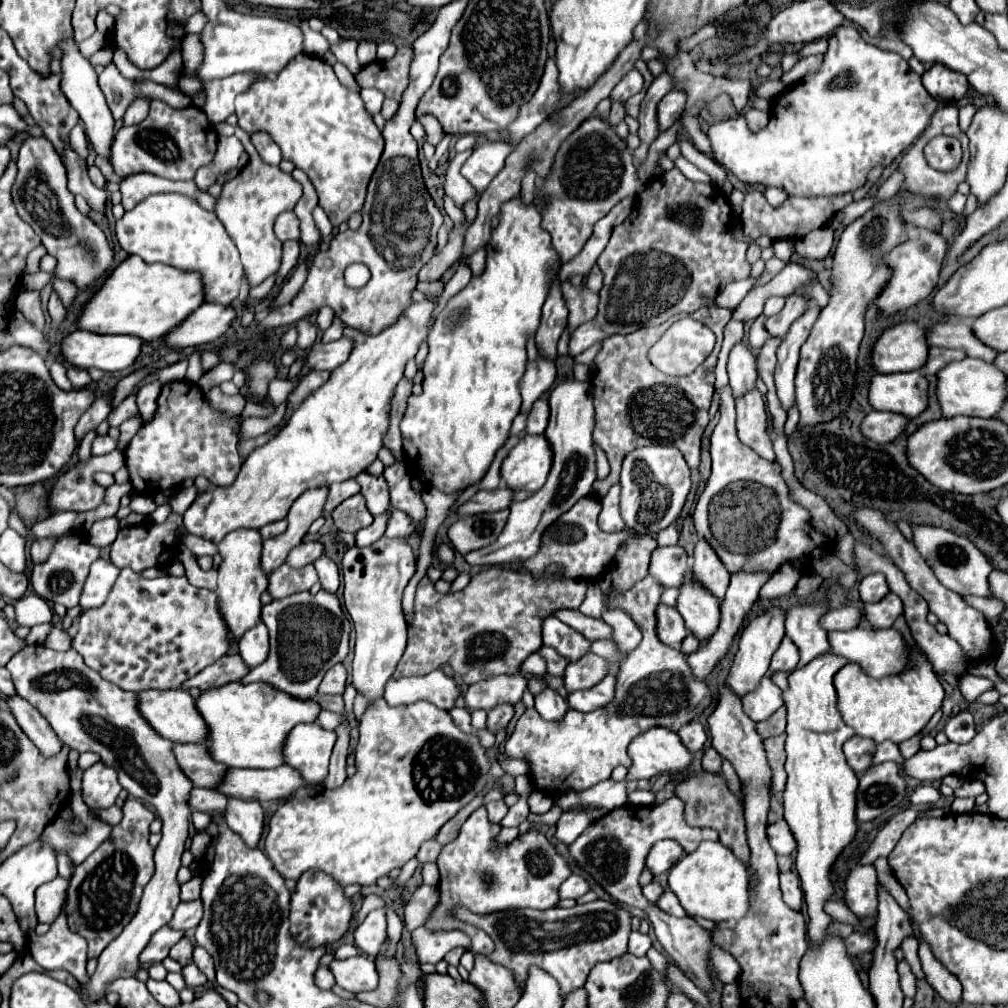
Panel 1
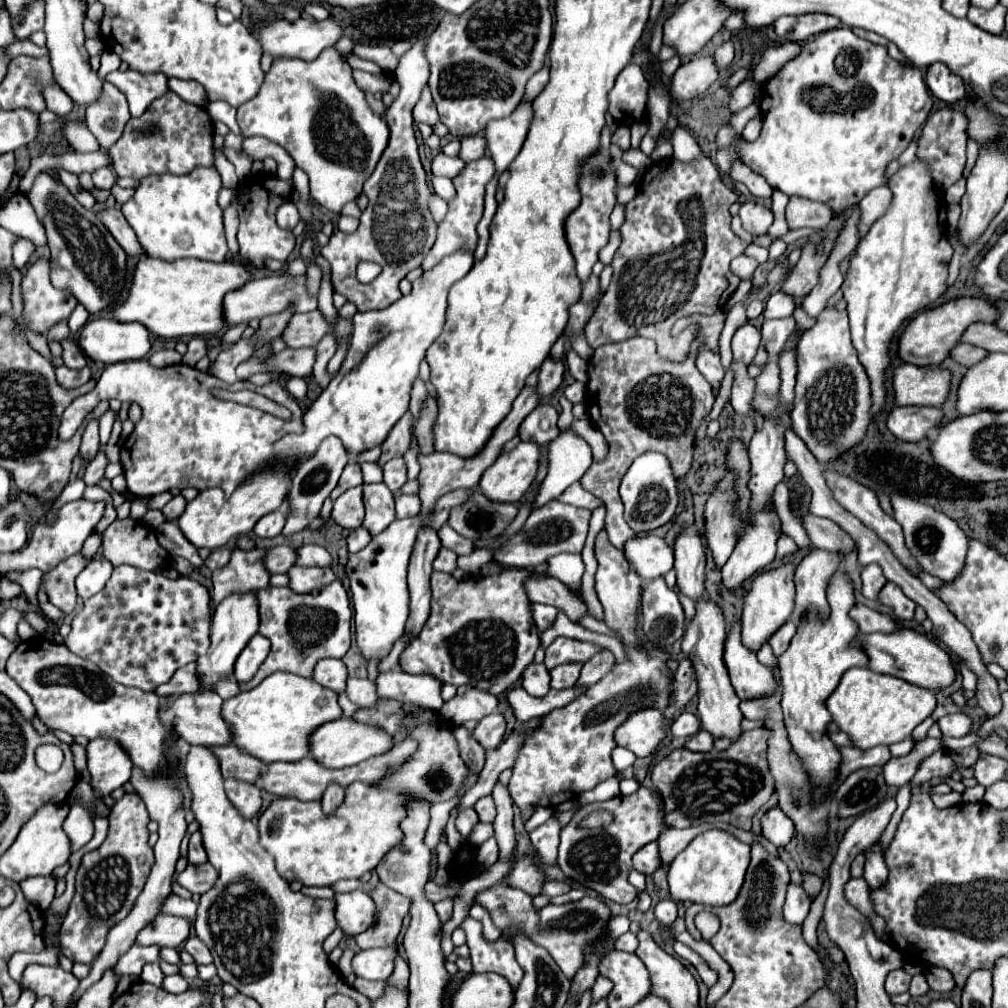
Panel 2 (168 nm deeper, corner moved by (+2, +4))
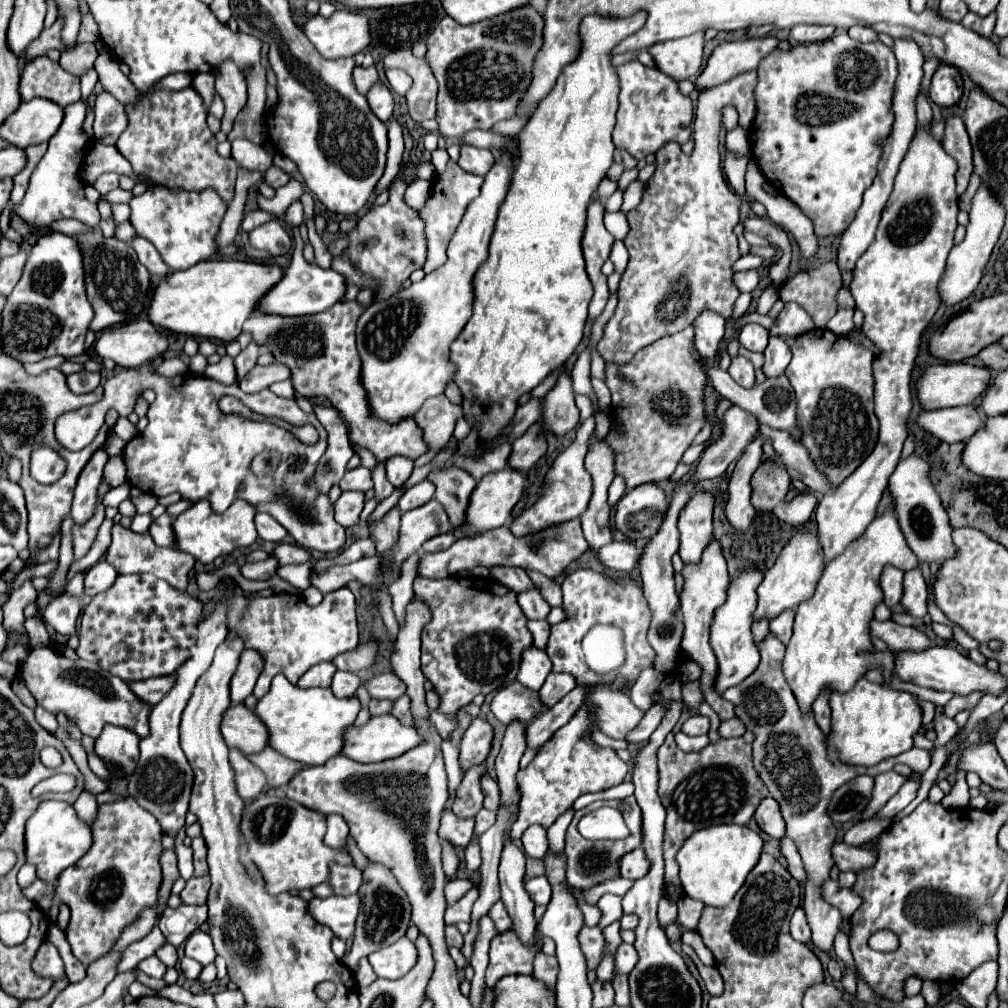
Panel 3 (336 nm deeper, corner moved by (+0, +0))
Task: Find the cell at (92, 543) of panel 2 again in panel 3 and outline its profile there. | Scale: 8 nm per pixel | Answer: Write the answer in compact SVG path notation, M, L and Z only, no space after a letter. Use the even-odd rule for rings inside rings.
M79 570L67 584L67 592L73 596L83 596L83 578L85 578L87 570Z

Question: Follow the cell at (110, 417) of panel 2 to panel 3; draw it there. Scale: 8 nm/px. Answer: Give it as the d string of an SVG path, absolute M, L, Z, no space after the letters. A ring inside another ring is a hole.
M109 434L109 436L107 436L107 440L105 440L105 450L107 450L107 454L109 454L109 456L119 456L119 454L123 454L125 444L127 444L125 440L121 440L121 438L117 438L117 436Z

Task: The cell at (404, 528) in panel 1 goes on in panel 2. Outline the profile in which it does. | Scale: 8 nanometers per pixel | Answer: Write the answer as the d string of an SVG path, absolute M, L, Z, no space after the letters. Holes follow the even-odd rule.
M401 494L395 496L395 506L397 506L397 518L407 518L407 516L417 516L421 510L421 502L417 494Z

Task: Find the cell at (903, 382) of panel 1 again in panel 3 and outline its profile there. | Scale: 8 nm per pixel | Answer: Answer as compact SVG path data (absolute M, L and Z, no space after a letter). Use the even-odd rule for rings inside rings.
M963 362L935 364L935 366L927 366L921 372L921 376L915 384L915 392L917 392L917 400L923 410L951 408L951 406L971 404L989 386L989 380L991 380L991 374L983 366L971 366L971 364L963 364Z

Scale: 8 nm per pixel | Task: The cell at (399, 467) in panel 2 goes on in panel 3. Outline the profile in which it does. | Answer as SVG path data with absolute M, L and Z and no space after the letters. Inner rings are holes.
M393 456L385 462L385 468L387 468L387 480L399 488L407 482L407 478L411 476L413 472L413 460L409 458L403 458L403 456Z

